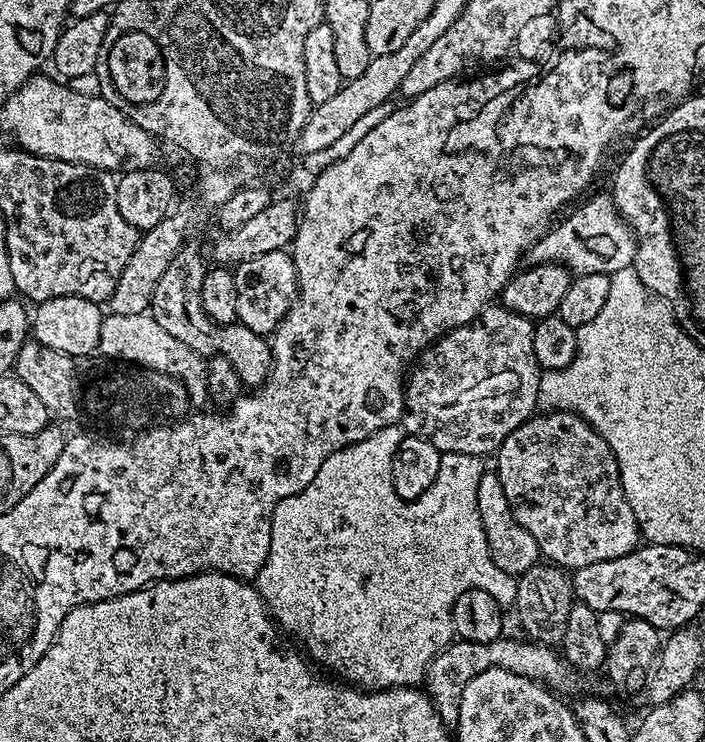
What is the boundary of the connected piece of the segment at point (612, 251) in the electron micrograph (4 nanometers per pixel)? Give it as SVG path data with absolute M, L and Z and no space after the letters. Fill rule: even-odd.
M607 191L589 198L585 204L577 203L572 213L559 222L553 223L547 234L524 252L523 263L561 264L576 276L582 274L606 274L633 267L636 258L636 236L628 227L628 221L616 209Z

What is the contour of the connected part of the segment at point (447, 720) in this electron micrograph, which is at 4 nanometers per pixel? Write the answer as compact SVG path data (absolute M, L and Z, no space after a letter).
M501 638L489 644L457 639L432 659L427 672L424 673L422 688L436 708L437 714L440 715L441 724L454 726L458 722L458 706L462 706L462 690L466 690L470 678L482 674L482 670L491 668L510 670L510 674L535 680L549 690L560 690L556 688L566 687L568 679L574 676L568 661L555 647L548 647L527 638L508 639Z

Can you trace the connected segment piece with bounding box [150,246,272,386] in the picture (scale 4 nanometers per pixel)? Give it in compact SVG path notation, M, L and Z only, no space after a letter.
M192 247L181 248L174 262L170 262L162 278L159 278L157 286L154 287L150 315L154 322L158 322L158 326L162 326L162 330L166 330L166 334L171 334L177 342L182 342L182 346L190 346L190 350L205 358L227 358L230 366L234 366L239 374L241 385L263 385L272 371L271 343L238 322L218 324L210 319L202 302L202 286L210 268L209 265L204 265L199 250Z

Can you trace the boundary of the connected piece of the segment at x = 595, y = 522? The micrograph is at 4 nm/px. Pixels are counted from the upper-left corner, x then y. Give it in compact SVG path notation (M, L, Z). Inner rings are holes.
M558 412L540 414L531 420L527 420L525 424L518 426L518 430L514 430L504 439L502 446L497 448L494 453L495 460L494 471L497 478L502 482L506 502L510 506L514 518L518 518L520 525L526 530L530 530L530 534L534 534L534 538L540 547L540 555L545 561L551 562L564 570L575 570L582 566L590 566L590 562L606 562L610 558L622 558L622 554L630 554L641 543L640 527L634 518L634 510L630 510L630 502L626 502L626 494L622 490L622 478L618 470L618 462L607 442L581 416L575 416L573 412Z

